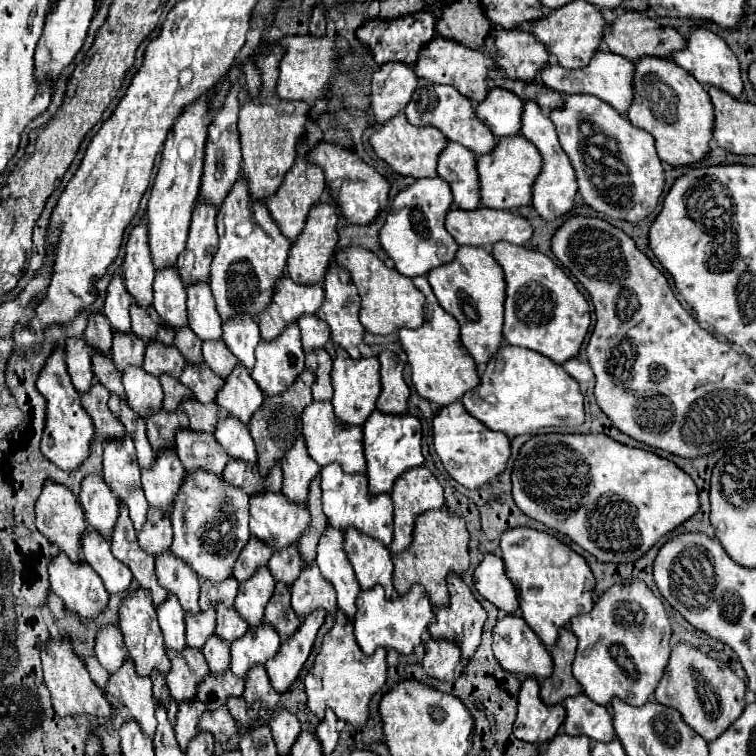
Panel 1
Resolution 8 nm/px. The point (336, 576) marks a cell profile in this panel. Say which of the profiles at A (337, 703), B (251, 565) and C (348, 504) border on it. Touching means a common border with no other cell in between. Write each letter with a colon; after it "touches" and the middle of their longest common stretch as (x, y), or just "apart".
A: touches (345, 614)
B: apart
C: touches (335, 526)

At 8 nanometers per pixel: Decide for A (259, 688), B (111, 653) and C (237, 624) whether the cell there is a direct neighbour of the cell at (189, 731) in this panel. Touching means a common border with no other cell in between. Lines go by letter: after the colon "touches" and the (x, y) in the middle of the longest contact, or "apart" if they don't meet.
A: apart
B: apart
C: apart

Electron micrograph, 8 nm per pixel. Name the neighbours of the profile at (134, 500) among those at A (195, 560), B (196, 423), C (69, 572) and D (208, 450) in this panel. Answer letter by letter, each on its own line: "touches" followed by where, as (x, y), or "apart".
A: apart
B: apart
C: apart
D: apart

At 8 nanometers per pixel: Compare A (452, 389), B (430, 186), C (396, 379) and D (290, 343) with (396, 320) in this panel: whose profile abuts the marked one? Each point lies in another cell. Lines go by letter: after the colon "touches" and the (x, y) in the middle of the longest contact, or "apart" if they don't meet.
A: touches (424, 308)
B: touches (403, 274)
C: apart
D: apart

